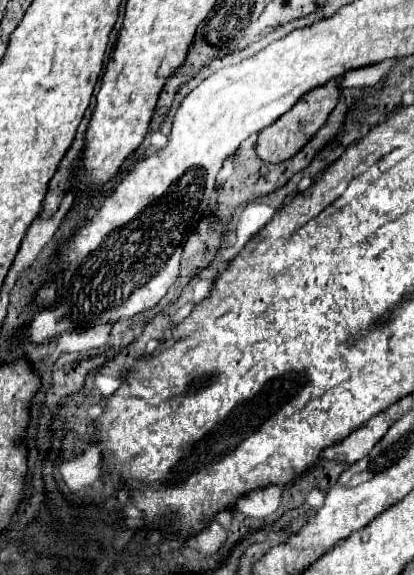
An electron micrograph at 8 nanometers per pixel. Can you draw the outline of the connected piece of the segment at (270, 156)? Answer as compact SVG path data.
M338 81L324 83L324 87L316 87L314 91L308 91L308 95L302 95L298 99L296 107L292 107L288 113L284 113L280 119L276 119L276 123L272 123L270 127L266 127L264 131L258 133L256 155L266 163L280 163L280 161L286 161L292 155L296 155L308 143L308 139L312 139L312 135L326 123L328 115L332 113L332 109L338 103L338 99L340 99Z

